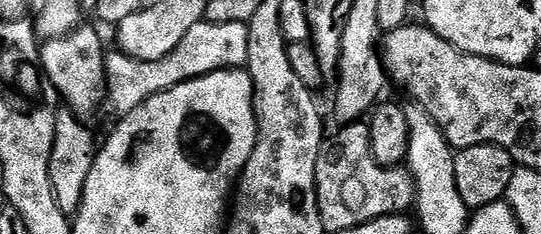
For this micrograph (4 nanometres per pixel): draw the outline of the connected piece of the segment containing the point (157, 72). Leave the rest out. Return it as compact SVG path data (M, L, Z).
M202 22L191 26L187 34L183 34L183 42L158 60L140 60L131 58L127 53L113 50L105 58L105 91L107 104L117 111L118 117L134 112L140 104L147 102L155 94L168 88L174 88L184 82L193 80L197 76L206 76L212 72L226 70L241 70L247 62L248 24L239 22L223 22L210 24Z

